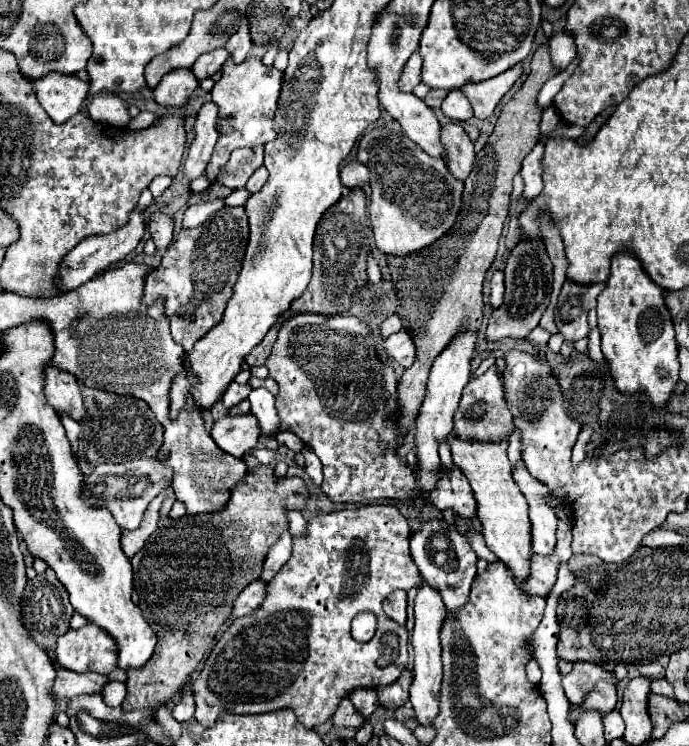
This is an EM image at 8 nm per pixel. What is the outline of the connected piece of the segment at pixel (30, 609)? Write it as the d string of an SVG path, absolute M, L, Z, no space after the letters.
M51 568L27 582L23 596L23 624L25 628L29 628L29 634L37 640L37 644L41 644L41 648L45 648L47 652L55 648L57 638L69 630L71 614L73 606L69 604L69 594L63 590L63 584L53 576Z

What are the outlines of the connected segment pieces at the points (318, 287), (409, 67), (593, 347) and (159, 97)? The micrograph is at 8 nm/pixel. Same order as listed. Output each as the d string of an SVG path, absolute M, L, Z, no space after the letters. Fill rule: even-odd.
M351 190L321 218L315 236L313 276L301 298L297 298L289 312L311 314L343 314L353 306L353 294L367 286L367 254L369 254L369 222L367 222L367 196L361 190ZM347 292L347 300L339 300Z
M415 52L407 60L407 64L405 64L403 72L401 72L401 78L399 78L399 88L403 92L413 92L413 88L421 82L421 66L423 66L423 60L421 60L419 52Z
M593 328L589 332L589 348L587 348L587 354L591 356L591 360L603 360L601 342L599 342L599 330L597 328Z
M173 70L161 78L153 90L153 98L161 106L185 106L193 90L197 88L197 78L191 70Z

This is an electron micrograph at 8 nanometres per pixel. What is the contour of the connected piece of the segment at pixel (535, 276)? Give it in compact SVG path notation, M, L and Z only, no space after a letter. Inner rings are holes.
M521 242L517 248L509 252L505 266L505 302L501 308L493 310L487 324L487 340L495 342L501 338L525 338L541 320L549 304L553 282L553 266L547 252L541 246L533 246L531 242Z

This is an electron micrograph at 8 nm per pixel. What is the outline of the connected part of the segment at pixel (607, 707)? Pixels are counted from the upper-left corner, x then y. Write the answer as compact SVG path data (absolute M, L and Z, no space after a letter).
M599 682L591 692L589 696L585 698L583 704L571 707L569 710L569 721L575 722L583 712L587 710L597 710L601 712L603 716L607 716L609 712L615 710L617 703L617 688L615 684L609 684L609 682Z

